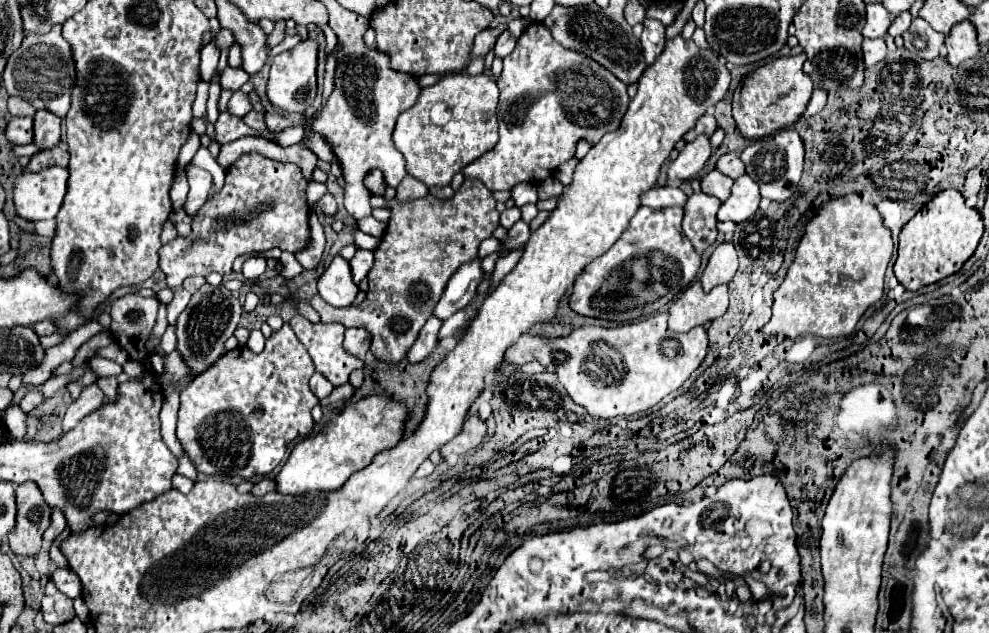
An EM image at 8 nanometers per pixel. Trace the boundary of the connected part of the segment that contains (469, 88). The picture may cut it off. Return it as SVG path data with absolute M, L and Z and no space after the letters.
M448 74L434 86L422 88L418 104L402 112L396 122L392 140L406 160L406 172L432 186L448 186L456 172L492 150L498 142L498 86L486 74Z

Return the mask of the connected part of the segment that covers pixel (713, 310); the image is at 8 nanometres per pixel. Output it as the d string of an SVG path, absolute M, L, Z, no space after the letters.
M696 280L668 308L668 326L672 332L688 332L694 326L704 326L720 318L728 310L728 286L716 286L710 292L702 290Z

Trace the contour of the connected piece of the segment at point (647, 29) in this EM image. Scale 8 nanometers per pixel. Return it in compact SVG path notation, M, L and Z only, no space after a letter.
M644 20L644 32L642 32L642 50L644 50L644 60L646 66L650 66L656 56L660 56L660 52L664 50L666 44L666 36L664 36L664 26L658 20Z

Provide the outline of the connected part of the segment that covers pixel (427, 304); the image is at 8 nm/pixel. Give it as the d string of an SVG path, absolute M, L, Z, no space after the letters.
M466 180L462 188L450 198L440 200L432 194L426 198L418 198L412 202L396 202L396 200L384 200L382 196L372 196L370 204L376 206L390 206L392 216L388 220L388 232L382 236L376 252L374 252L374 266L368 272L368 296L358 306L348 308L334 308L328 302L324 302L320 296L312 298L312 308L322 316L322 322L340 322L346 328L360 326L366 328L372 334L372 354L386 364L398 364L406 358L408 350L414 346L414 340L418 338L424 322L434 314L434 306L440 300L440 294L452 276L452 272L458 268L458 264L464 264L478 254L478 244L494 234L494 230L500 224L500 214L496 210L496 200L492 198L492 192L480 184L480 180Z

